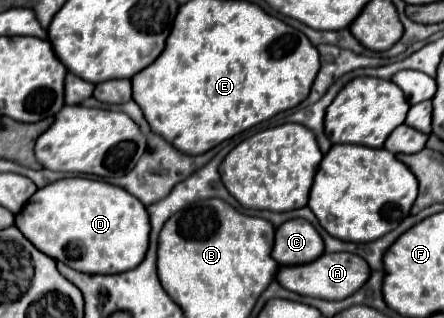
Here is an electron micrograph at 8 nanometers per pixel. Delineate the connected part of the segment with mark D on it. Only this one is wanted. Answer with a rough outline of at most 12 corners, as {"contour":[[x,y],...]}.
{"contour":[[68,177],[16,227],[52,259],[124,273],[148,251],[146,207]]}

